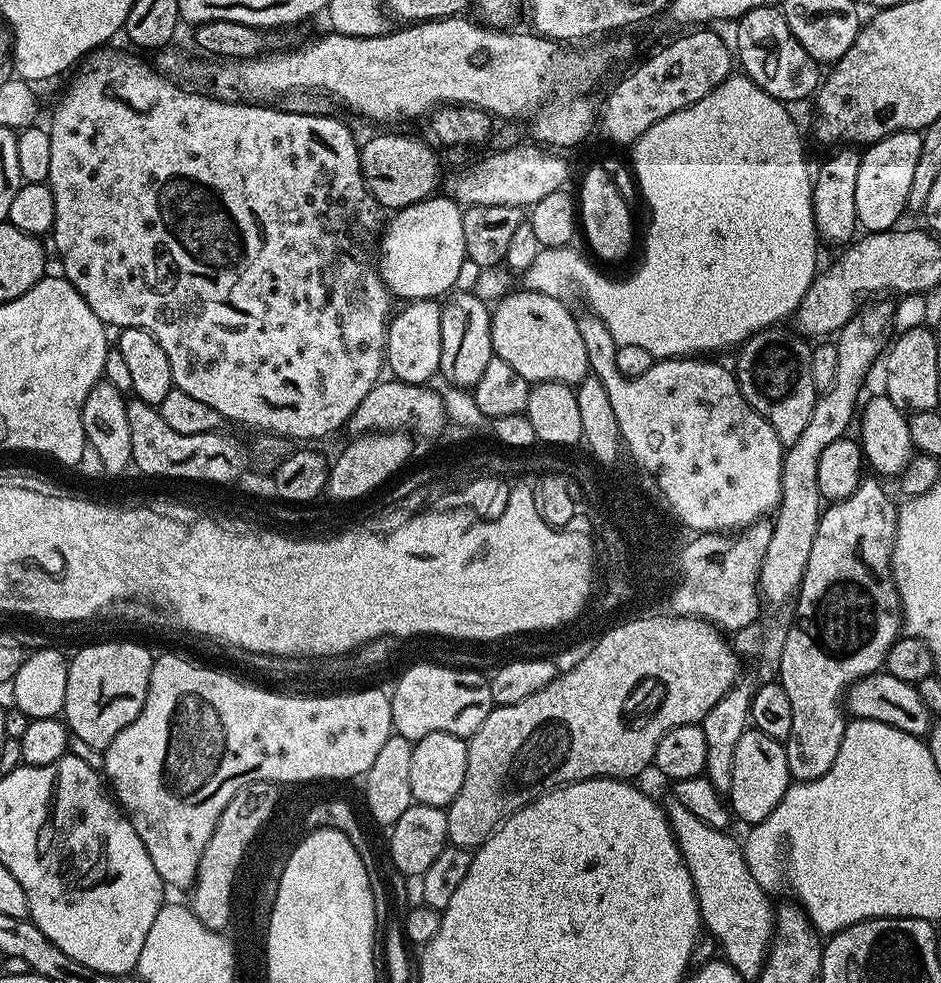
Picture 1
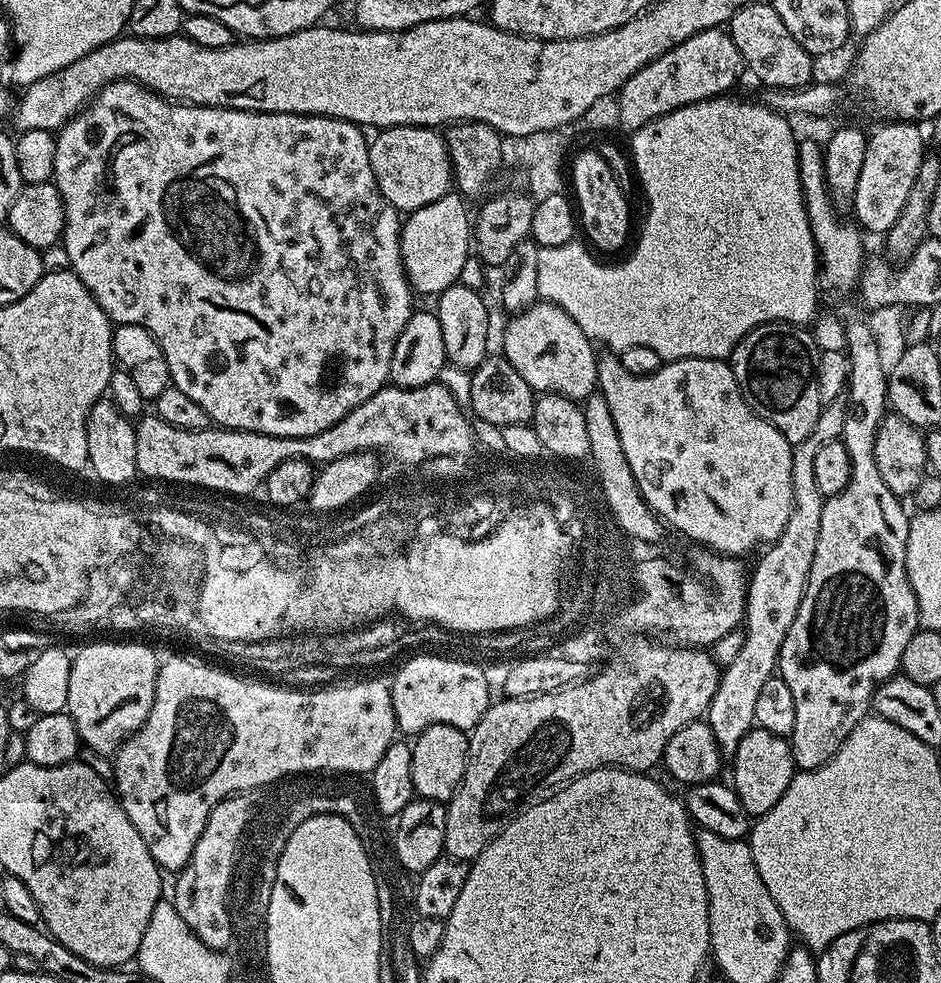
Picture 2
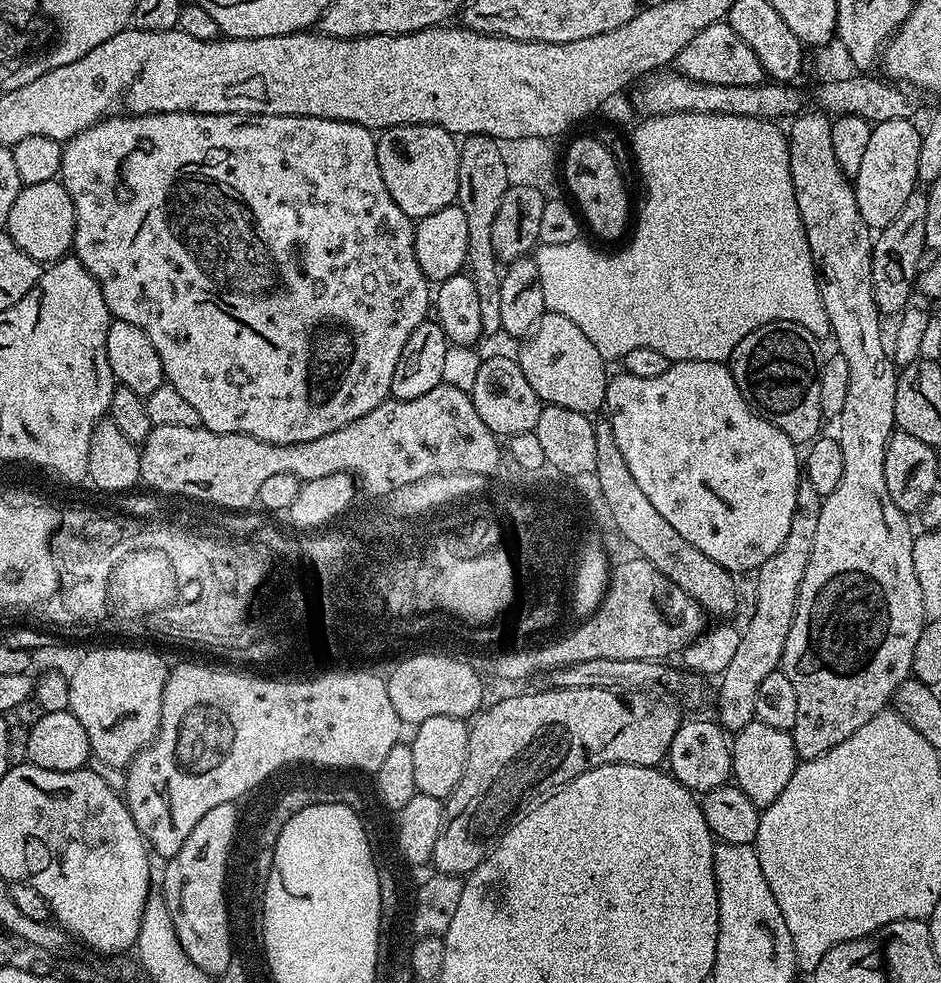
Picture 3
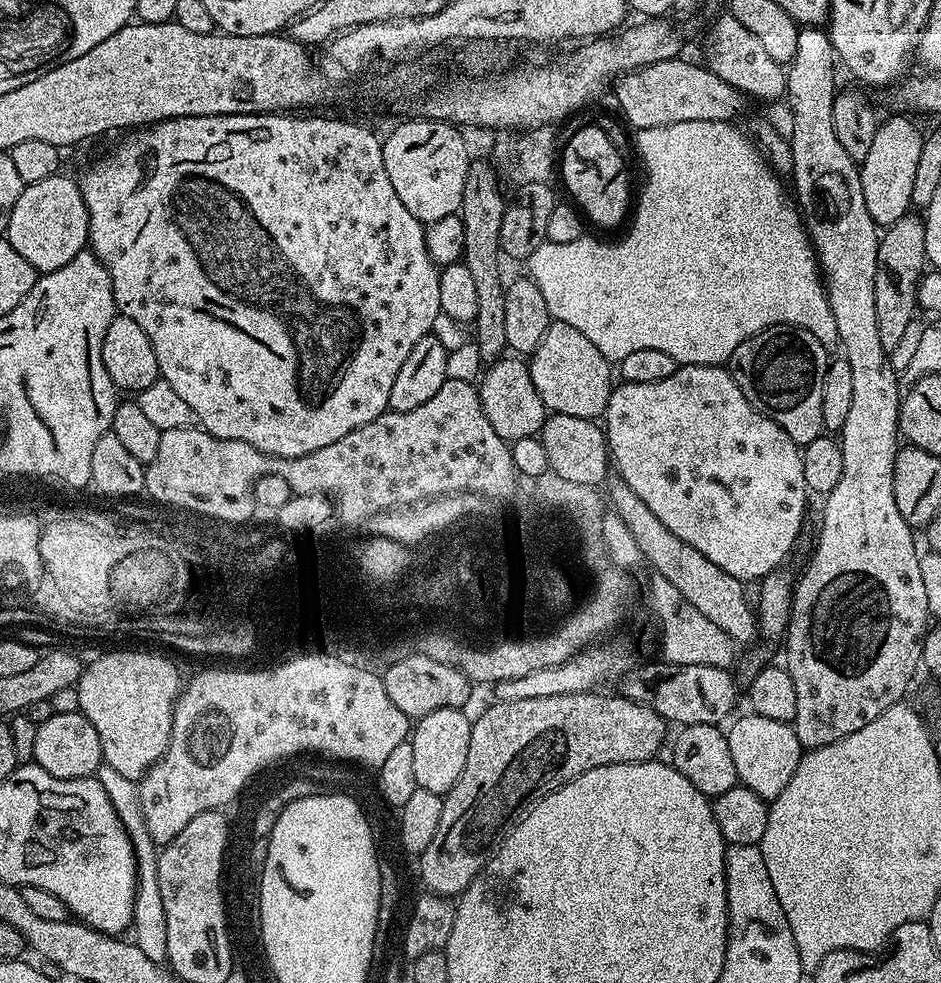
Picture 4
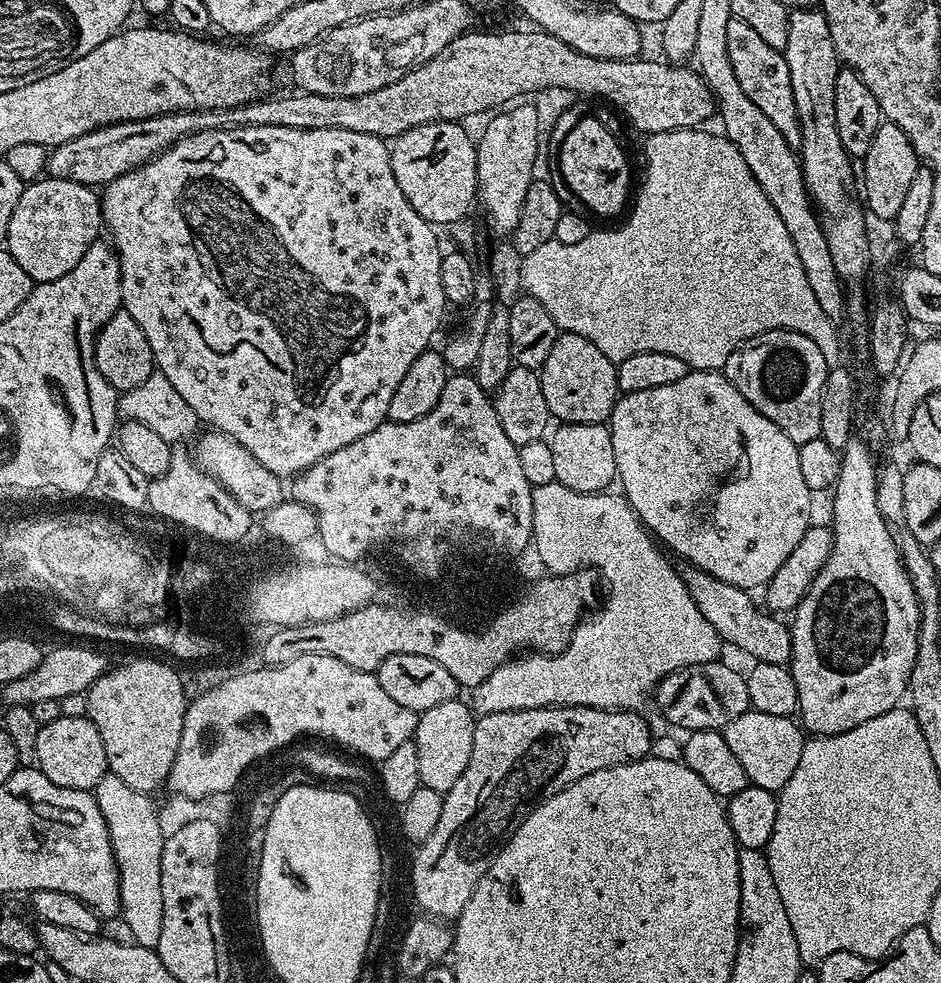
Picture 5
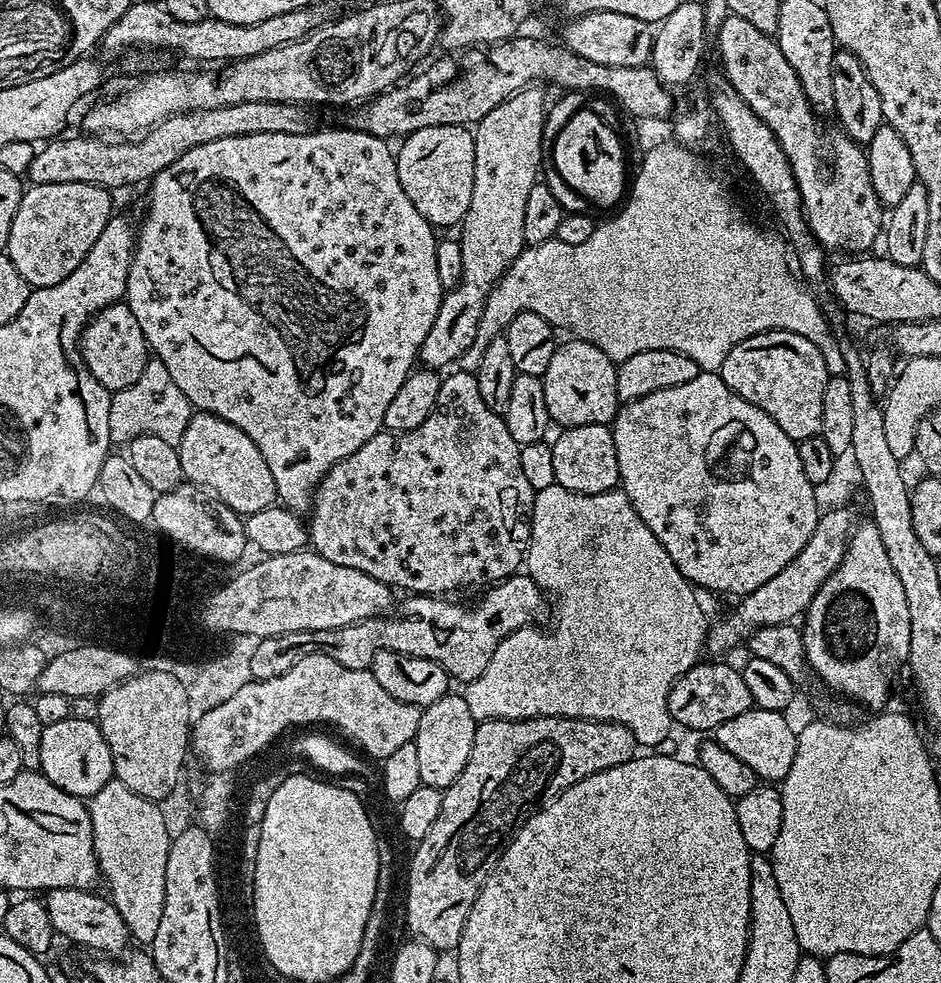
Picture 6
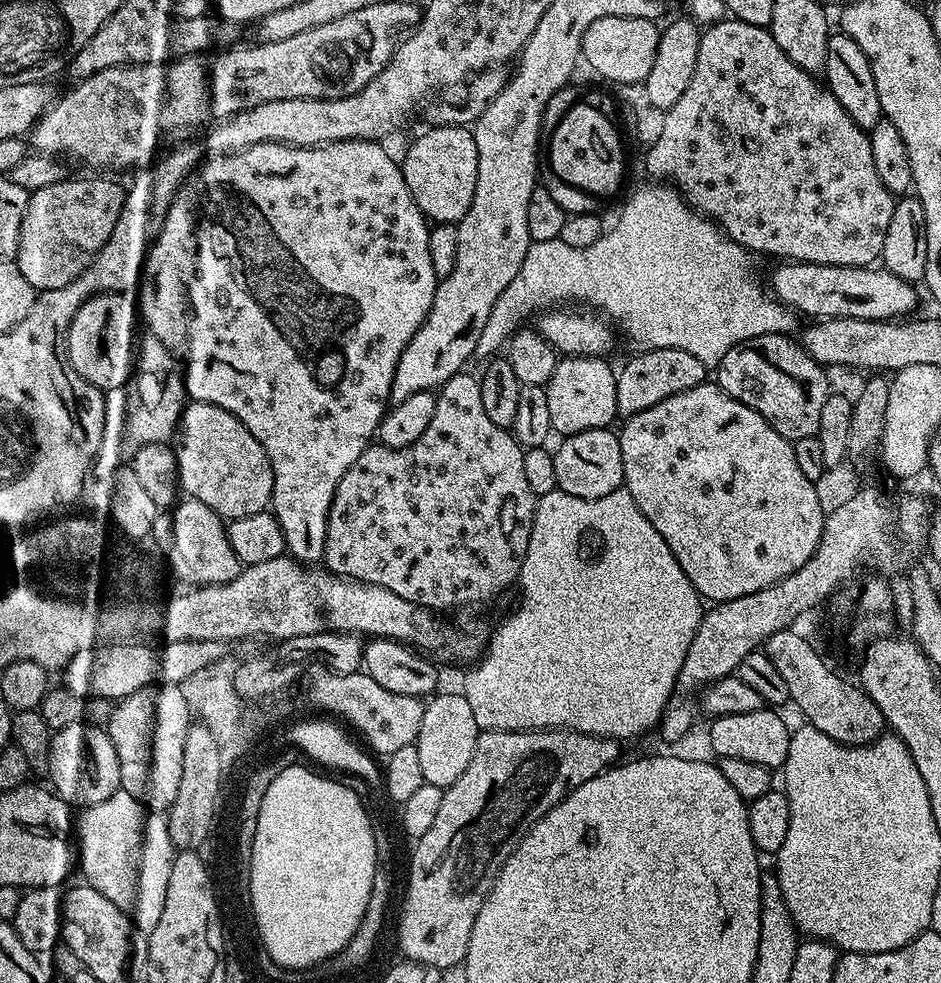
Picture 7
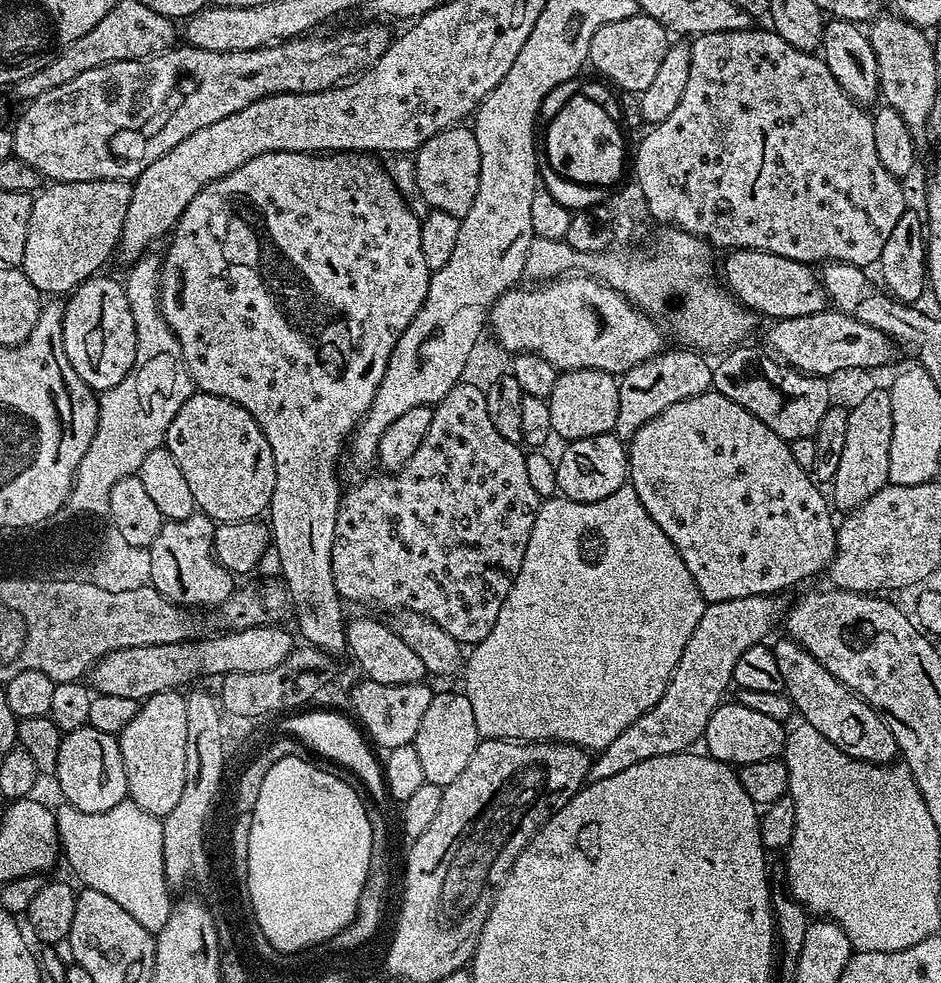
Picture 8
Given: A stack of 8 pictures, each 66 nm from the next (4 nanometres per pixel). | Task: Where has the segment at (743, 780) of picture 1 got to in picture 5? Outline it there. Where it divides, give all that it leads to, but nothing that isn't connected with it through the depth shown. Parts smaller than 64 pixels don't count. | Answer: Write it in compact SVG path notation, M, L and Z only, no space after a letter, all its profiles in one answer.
M749 710L738 714L738 718L734 718L734 722L730 722L722 731L726 746L730 746L742 770L746 770L749 785L779 794L786 782L790 782L794 770L798 770L806 733L792 716L762 714Z

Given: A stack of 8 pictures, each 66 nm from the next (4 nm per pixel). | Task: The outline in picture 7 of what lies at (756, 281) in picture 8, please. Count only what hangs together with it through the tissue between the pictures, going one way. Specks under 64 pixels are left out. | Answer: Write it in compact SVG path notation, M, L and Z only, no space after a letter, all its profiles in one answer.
M780 262L772 272L771 295L781 304L805 312L808 318L835 318L849 316L859 320L887 320L908 318L916 308L917 285L911 280L898 278L898 274L883 266L843 268L829 264Z

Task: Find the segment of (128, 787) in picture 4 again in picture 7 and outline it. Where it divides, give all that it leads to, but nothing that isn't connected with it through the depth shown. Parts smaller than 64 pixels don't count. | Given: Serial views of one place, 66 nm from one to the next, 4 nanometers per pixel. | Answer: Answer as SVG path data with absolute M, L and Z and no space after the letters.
M123 790L110 794L110 798L106 798L104 802L98 802L94 806L83 809L78 816L78 836L80 832L80 844L78 840L78 868L84 871L83 879L92 885L94 890L98 890L102 894L106 894L106 898L110 898L110 902L114 902L114 906L118 906L118 910L128 913L132 923L136 925L136 931L141 934L147 934L154 930L154 926L158 926L158 918L162 918L162 906L166 906L166 886L170 882L170 870L172 869L172 857L174 855L174 845L170 834L168 833L167 819L159 812L149 812L142 802L135 800L130 794L126 794Z

